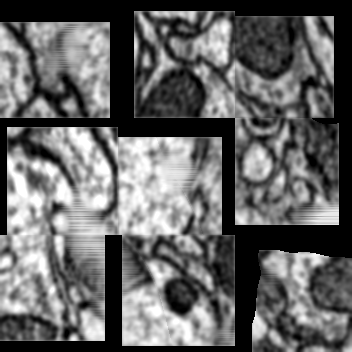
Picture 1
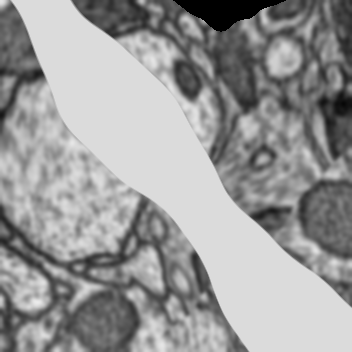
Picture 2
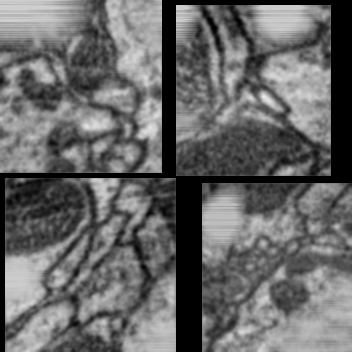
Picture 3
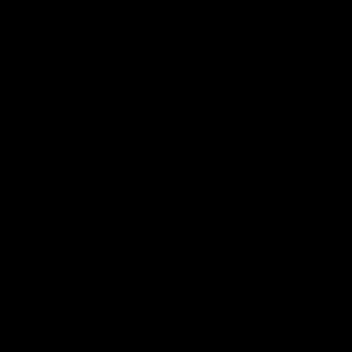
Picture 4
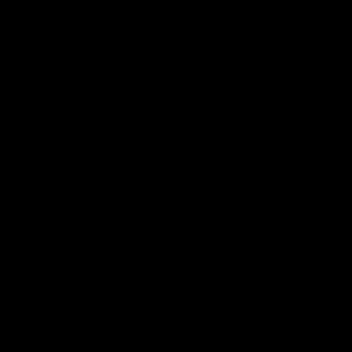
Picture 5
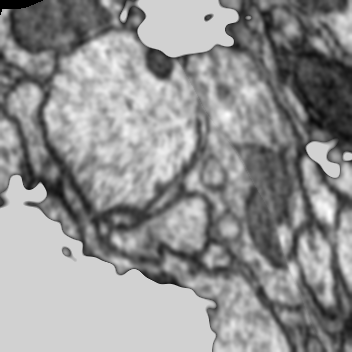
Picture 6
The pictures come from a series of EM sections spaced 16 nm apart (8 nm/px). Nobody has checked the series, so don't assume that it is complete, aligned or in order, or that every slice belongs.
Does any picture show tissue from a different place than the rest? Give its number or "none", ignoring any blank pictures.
3

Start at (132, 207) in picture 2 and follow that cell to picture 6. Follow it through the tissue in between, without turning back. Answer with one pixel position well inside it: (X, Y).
(132, 110)

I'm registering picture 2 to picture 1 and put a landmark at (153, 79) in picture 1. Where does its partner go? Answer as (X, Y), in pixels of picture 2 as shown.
(77, 298)

